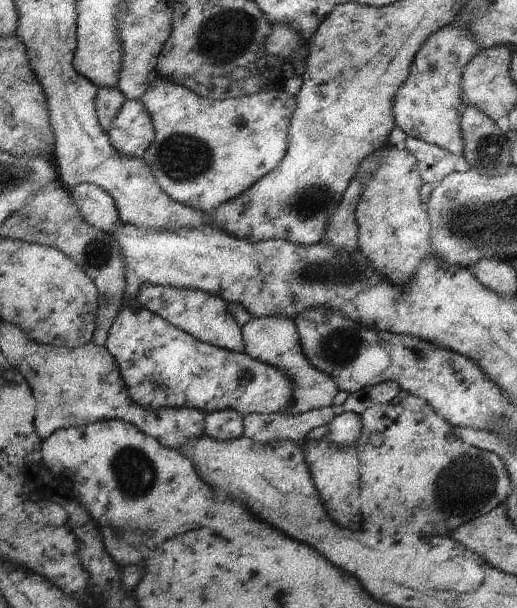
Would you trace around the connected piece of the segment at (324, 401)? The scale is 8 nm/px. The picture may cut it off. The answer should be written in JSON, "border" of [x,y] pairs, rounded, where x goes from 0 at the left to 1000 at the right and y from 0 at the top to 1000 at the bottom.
{"border":[[[549,518],[485,521],[464,538],[464,549],[474,582],[545,610],[565,630],[565,660],[549,676],[551,681],[582,681],[642,666],[644,653],[654,645],[652,635],[632,615],[609,607],[586,584],[563,523]]]}

